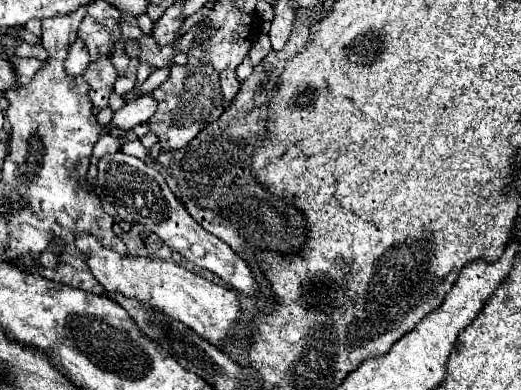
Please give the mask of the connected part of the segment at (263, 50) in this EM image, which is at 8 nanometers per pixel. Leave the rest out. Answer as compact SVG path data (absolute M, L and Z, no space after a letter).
M260 33L258 39L254 41L252 49L250 49L250 63L252 63L252 67L256 67L270 53L270 49L272 49L270 47L270 39L264 33Z

